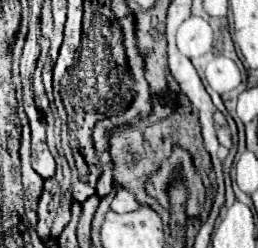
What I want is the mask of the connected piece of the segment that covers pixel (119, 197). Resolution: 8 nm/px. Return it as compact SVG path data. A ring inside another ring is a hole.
M120 186L118 192L116 192L116 196L114 196L114 200L112 200L112 210L124 214L124 212L136 210L136 206L138 206L138 202L136 202L134 194L130 190L126 190L124 186Z

